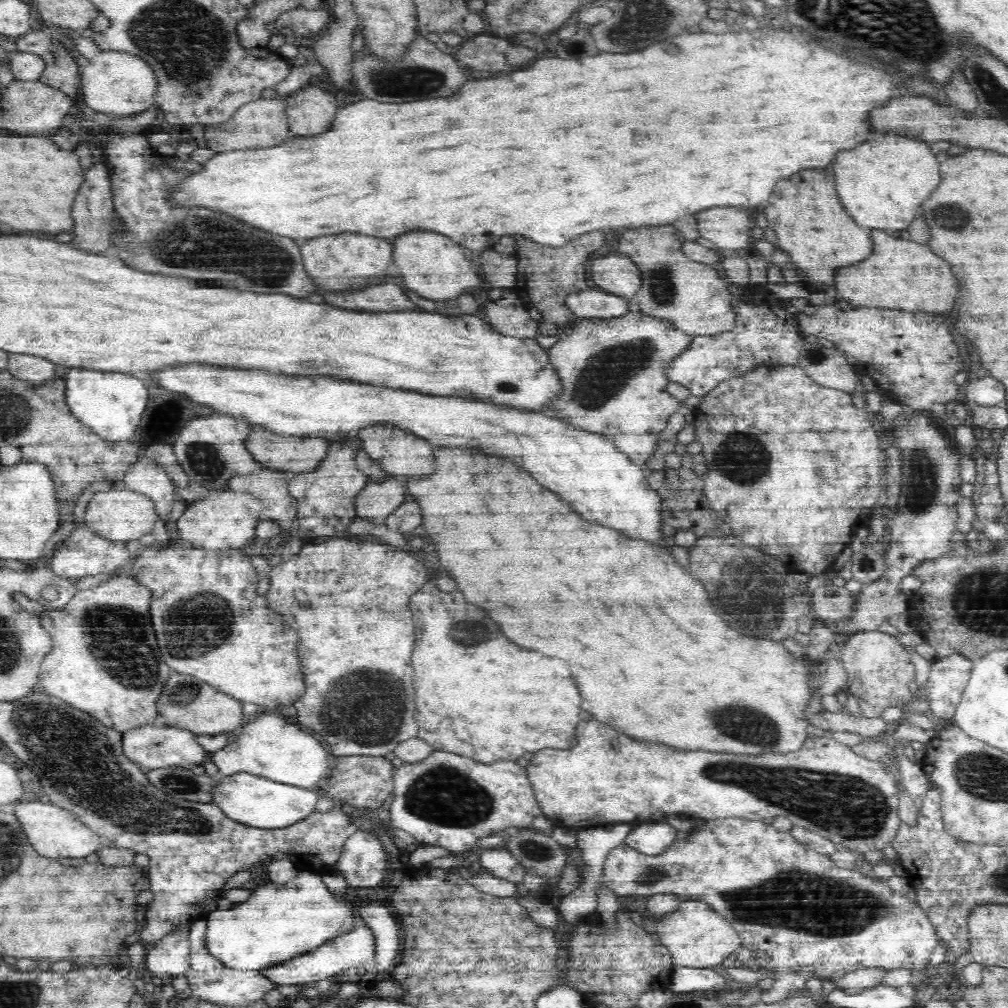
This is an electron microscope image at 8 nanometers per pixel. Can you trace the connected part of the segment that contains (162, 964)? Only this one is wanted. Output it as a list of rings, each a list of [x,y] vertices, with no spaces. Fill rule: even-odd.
[[[182,927],[154,943],[154,948],[146,951],[146,970],[154,974],[178,974],[186,972],[189,966],[189,927]]]

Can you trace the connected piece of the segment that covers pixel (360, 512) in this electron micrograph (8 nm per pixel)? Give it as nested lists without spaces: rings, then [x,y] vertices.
[[[387,474],[382,480],[369,480],[364,485],[364,488],[356,496],[356,512],[357,516],[362,518],[369,518],[376,524],[382,524],[385,522],[385,516],[388,516],[392,510],[396,510],[402,502],[406,500],[404,498],[404,488],[402,488],[402,482],[398,476],[393,474]]]

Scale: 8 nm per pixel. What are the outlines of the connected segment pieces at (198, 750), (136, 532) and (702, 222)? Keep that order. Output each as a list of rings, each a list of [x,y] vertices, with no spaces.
[[[158,722],[148,723],[127,731],[121,736],[122,750],[130,760],[137,762],[144,768],[162,768],[162,766],[193,766],[202,765],[209,757],[209,752],[202,748],[202,745],[194,739],[194,733],[160,725]]]
[[[114,486],[107,492],[98,491],[92,495],[83,520],[102,536],[112,540],[128,541],[150,533],[158,518],[155,500],[152,500],[147,493],[136,492],[135,489],[126,486],[122,490],[117,490]]]
[[[712,206],[694,213],[702,238],[711,240],[719,248],[728,248],[738,251],[740,248],[747,248],[748,242],[752,240],[750,216],[746,213],[745,207],[741,206]]]

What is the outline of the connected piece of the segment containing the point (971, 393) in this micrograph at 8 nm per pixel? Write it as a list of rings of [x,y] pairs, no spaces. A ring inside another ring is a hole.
[[[984,376],[963,386],[963,399],[969,405],[1001,405],[1006,396],[1006,388],[994,376]]]

